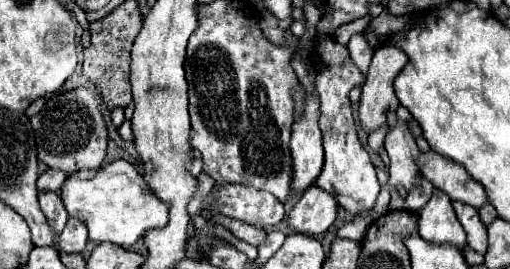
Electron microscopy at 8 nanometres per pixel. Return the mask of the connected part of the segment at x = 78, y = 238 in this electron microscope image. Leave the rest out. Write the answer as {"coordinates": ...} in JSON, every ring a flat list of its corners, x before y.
{"coordinates":[[70,217,64,231,58,235,56,247,58,251,64,251,64,253,80,253,86,247,86,241,88,241,86,225,80,219]]}

